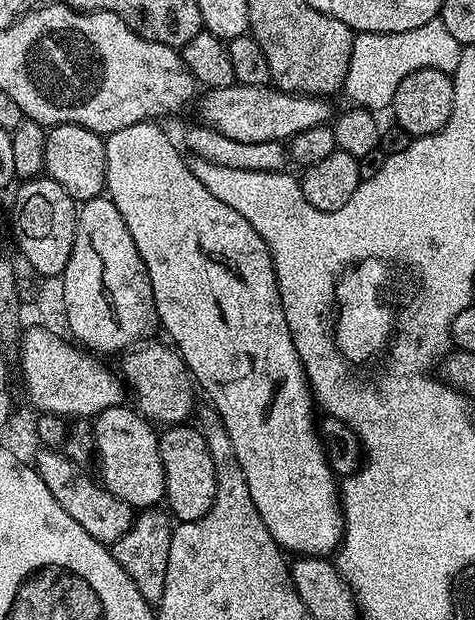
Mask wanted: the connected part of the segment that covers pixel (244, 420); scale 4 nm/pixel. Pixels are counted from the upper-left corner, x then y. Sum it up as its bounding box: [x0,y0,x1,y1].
[105,122,345,557]

